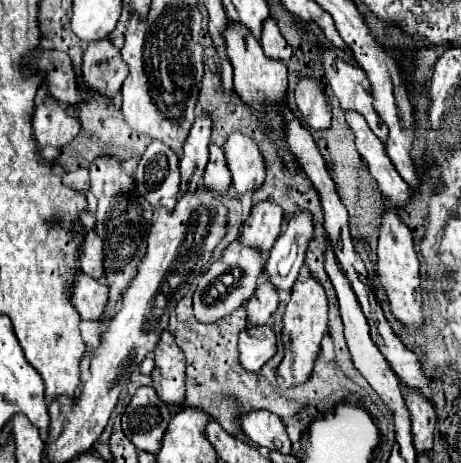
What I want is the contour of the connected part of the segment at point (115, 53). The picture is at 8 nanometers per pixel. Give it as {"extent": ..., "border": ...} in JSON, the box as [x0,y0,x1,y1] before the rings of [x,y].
{"extent":[82,38,128,98],"border":[[[110,38],[98,40],[98,44],[88,44],[82,64],[84,82],[110,98],[118,94],[122,82],[128,76],[128,66],[120,56],[120,50]]]}

